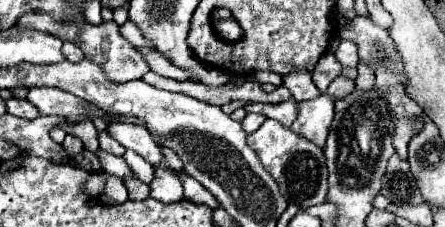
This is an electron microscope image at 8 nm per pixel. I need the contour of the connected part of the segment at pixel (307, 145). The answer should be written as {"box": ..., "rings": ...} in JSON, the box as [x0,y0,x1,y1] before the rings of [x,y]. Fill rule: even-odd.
{"box":[249,120,327,210],"rings":[[[265,120],[263,126],[249,134],[249,144],[257,152],[265,170],[275,178],[281,188],[281,194],[299,210],[327,202],[327,164],[323,150],[311,140],[295,134],[289,126],[283,126],[277,120]]]}

